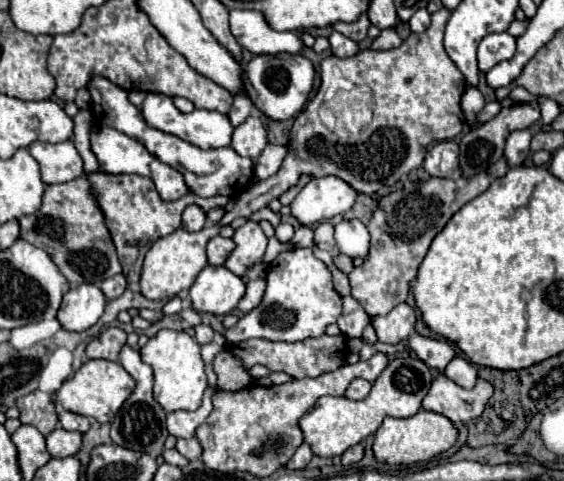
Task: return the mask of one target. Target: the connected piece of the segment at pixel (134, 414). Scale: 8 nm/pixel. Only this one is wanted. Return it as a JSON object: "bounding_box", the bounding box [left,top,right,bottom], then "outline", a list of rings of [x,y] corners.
{"bounding_box":[110,345,168,459],"outline":[[[128,345],[122,347],[118,363],[134,377],[136,387],[134,387],[132,395],[124,401],[124,405],[120,407],[116,417],[110,421],[110,425],[112,425],[110,437],[120,447],[126,447],[126,449],[132,449],[132,451],[142,451],[142,453],[148,453],[150,457],[156,459],[164,449],[164,441],[168,437],[168,431],[166,431],[166,413],[162,411],[162,407],[152,397],[152,383],[154,383],[152,371],[150,371],[150,367],[146,367],[142,363],[140,353],[130,349]]]}

